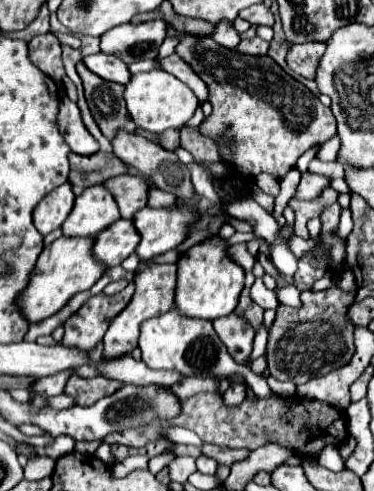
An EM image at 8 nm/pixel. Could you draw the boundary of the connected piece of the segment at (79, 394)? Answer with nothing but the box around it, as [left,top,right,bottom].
[64,375,122,405]

